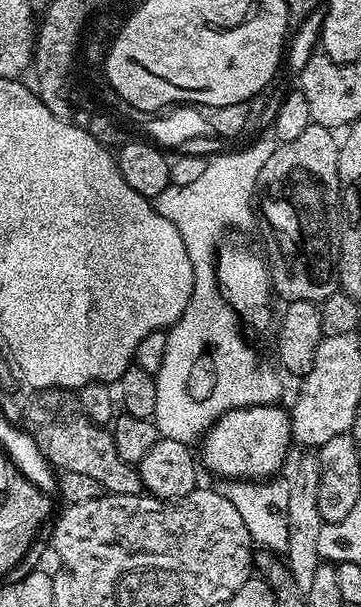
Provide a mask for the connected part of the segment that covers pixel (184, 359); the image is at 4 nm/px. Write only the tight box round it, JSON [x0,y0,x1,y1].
[154,143,280,445]

